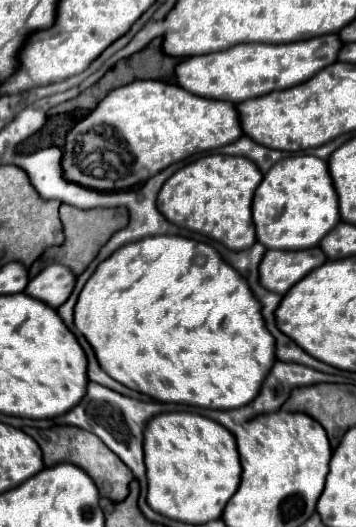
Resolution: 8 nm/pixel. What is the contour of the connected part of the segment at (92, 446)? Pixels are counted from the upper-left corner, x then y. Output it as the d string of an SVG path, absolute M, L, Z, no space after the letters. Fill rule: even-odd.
M50 427L50 429L40 429L36 433L36 441L42 447L44 453L44 465L56 465L56 463L72 463L80 469L84 469L92 481L96 483L98 491L102 497L108 497L110 501L122 501L128 495L128 483L132 481L132 471L92 433L80 429L80 427Z

